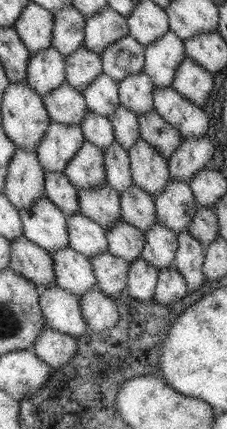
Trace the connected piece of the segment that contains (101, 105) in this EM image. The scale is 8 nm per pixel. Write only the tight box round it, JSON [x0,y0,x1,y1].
[83,73,121,117]

